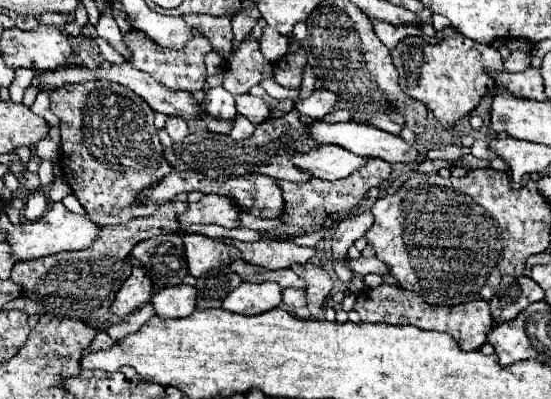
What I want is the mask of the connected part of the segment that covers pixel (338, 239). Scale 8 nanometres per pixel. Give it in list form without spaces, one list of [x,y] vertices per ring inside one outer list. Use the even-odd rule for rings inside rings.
[[[365,210],[361,214],[353,214],[349,218],[339,220],[337,226],[335,226],[335,232],[333,232],[333,238],[331,238],[331,249],[335,274],[343,284],[349,284],[355,278],[351,268],[347,266],[347,251],[357,238],[365,236],[372,225],[373,216],[371,216],[369,210]]]

